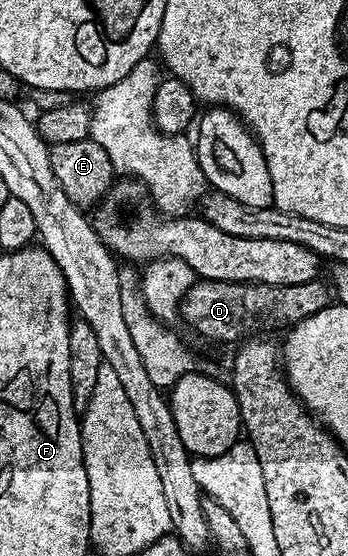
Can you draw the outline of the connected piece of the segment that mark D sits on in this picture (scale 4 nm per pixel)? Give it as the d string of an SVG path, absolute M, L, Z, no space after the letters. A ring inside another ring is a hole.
M197 279L179 302L179 317L209 341L240 342L256 334L253 333L256 329L277 329L280 325L292 327L326 309L331 304L331 289L323 281L318 279L298 285L255 285L243 281Z

